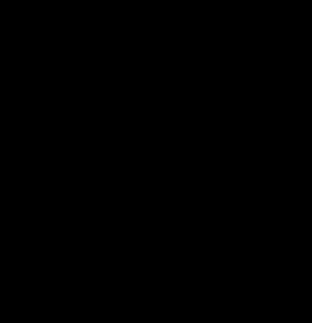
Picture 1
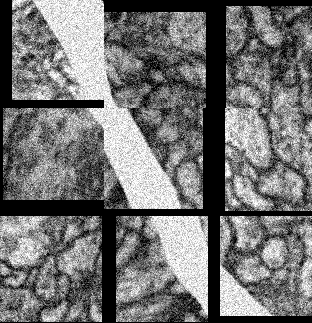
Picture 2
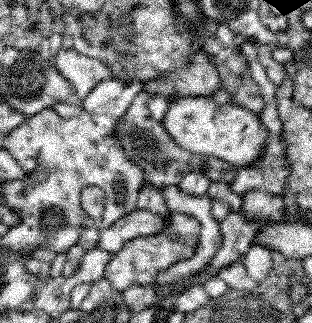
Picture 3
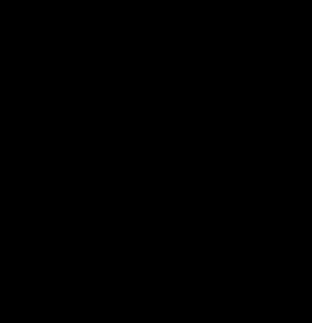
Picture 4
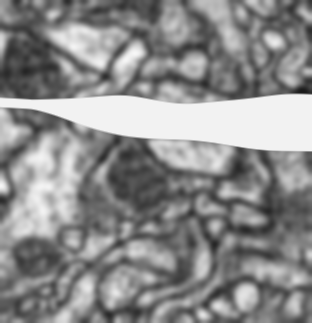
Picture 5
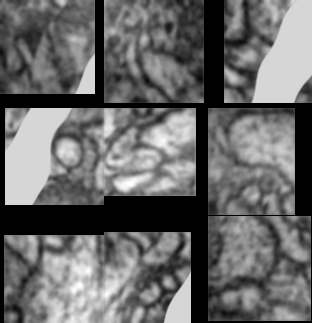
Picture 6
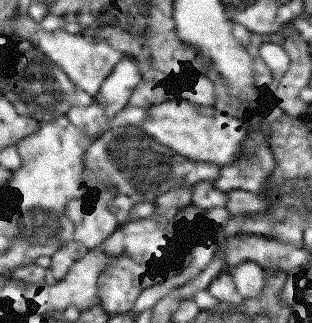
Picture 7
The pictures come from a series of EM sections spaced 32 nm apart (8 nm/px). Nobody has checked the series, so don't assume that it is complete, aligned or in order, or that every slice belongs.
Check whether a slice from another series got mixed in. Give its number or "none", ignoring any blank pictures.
none

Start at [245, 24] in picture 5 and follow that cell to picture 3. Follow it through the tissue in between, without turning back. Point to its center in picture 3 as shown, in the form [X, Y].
[226, 36]

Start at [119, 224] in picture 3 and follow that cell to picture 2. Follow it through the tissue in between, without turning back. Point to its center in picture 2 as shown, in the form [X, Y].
[79, 262]

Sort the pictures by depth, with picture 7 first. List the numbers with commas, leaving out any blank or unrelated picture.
7, 5, 3, 6, 2

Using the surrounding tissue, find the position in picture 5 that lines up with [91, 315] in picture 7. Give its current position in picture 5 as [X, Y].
[92, 322]

